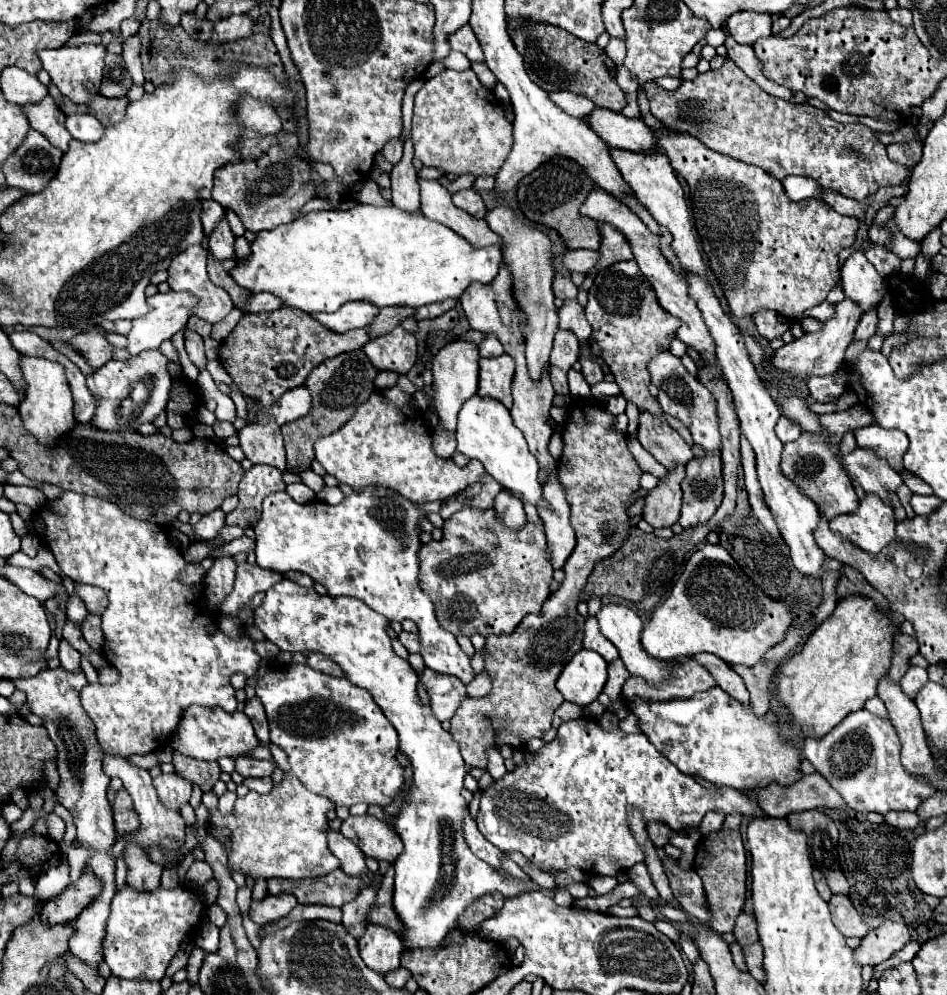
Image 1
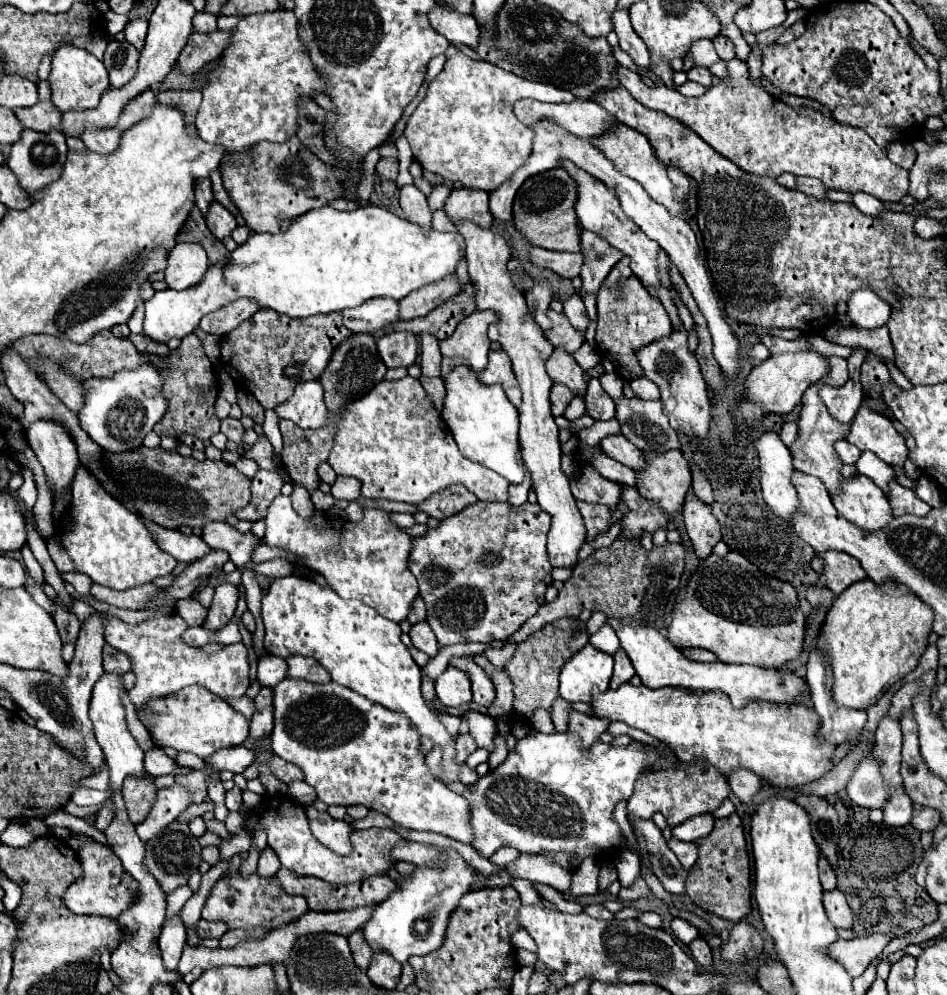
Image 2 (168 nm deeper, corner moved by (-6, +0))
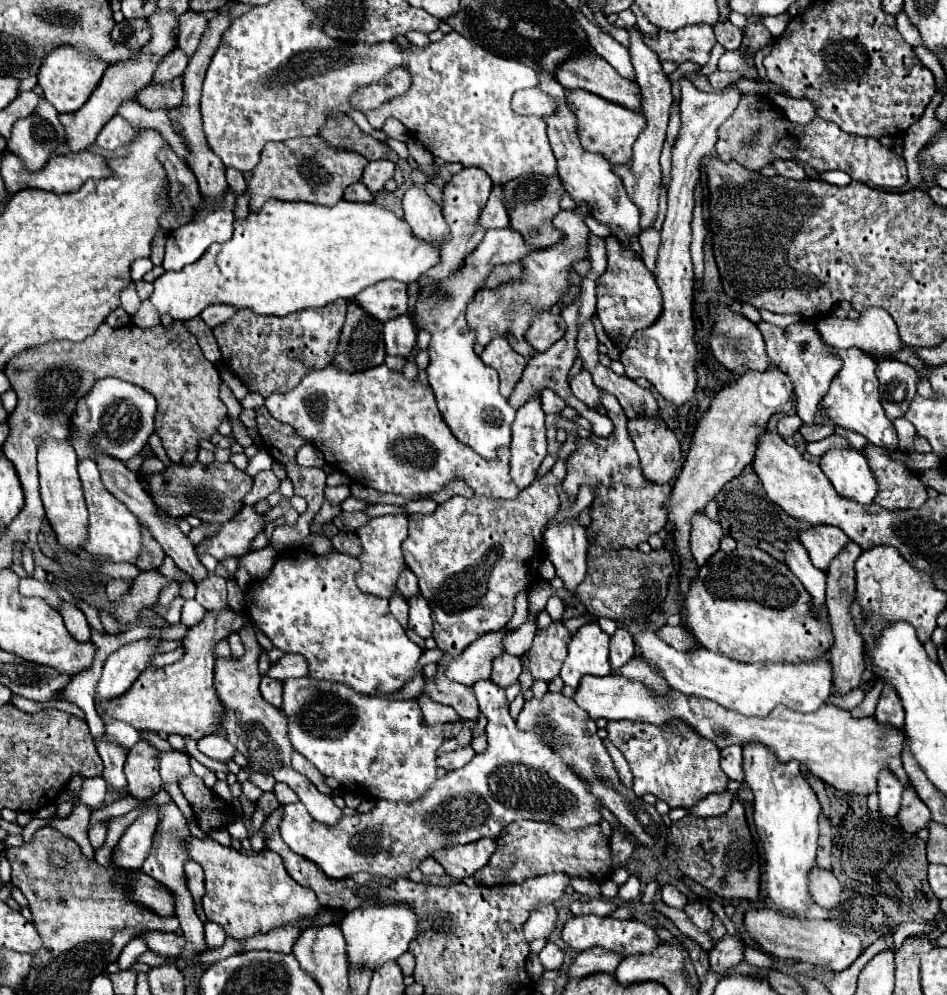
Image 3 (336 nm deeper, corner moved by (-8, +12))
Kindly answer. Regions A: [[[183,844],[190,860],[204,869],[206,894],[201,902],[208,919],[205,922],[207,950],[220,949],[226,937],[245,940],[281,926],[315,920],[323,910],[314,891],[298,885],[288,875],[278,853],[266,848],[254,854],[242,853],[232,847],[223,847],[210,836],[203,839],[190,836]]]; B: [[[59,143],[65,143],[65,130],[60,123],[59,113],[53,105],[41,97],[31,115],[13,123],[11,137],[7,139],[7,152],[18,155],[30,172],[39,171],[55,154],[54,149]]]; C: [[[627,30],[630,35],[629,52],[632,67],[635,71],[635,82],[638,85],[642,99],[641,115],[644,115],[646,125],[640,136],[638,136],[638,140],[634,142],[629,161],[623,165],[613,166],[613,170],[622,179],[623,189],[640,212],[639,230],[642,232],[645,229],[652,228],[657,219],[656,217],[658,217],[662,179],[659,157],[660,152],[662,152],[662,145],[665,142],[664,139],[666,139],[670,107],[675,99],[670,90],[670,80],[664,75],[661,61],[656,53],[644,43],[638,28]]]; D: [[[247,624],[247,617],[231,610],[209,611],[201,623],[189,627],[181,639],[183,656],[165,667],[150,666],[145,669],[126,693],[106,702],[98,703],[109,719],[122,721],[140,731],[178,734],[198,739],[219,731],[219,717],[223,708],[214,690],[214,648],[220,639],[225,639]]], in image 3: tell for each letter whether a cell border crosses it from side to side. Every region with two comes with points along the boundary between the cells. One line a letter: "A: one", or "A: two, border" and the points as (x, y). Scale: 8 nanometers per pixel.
A: two, border (207, 920), (219, 924), (227, 936)
B: one
C: one
D: one

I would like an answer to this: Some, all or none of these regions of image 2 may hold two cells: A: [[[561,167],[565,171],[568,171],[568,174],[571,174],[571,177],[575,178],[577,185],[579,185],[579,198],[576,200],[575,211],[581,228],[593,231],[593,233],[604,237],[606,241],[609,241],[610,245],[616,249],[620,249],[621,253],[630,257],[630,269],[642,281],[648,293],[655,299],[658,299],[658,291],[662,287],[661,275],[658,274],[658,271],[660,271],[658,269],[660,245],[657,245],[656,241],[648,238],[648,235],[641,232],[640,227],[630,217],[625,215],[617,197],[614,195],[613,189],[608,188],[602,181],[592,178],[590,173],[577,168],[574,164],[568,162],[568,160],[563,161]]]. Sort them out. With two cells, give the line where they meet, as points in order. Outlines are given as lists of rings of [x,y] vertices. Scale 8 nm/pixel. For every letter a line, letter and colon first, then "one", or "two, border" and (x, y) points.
A: one

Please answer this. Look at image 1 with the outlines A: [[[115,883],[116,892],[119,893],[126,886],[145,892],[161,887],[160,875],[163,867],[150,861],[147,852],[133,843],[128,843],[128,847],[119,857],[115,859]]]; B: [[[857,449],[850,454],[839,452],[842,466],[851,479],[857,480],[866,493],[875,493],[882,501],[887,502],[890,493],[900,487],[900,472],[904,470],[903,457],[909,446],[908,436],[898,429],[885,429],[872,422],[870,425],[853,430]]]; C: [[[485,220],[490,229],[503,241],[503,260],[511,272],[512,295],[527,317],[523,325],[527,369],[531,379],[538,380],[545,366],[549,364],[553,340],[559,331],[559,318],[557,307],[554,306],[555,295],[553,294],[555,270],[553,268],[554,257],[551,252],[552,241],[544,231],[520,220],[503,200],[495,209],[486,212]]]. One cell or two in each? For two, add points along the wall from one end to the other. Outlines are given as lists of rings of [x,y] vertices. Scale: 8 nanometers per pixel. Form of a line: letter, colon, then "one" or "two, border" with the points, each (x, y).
A: two, border (123, 854), (127, 870), (125, 875), (126, 883)
B: two, border (857, 447), (872, 450), (898, 474)
C: one

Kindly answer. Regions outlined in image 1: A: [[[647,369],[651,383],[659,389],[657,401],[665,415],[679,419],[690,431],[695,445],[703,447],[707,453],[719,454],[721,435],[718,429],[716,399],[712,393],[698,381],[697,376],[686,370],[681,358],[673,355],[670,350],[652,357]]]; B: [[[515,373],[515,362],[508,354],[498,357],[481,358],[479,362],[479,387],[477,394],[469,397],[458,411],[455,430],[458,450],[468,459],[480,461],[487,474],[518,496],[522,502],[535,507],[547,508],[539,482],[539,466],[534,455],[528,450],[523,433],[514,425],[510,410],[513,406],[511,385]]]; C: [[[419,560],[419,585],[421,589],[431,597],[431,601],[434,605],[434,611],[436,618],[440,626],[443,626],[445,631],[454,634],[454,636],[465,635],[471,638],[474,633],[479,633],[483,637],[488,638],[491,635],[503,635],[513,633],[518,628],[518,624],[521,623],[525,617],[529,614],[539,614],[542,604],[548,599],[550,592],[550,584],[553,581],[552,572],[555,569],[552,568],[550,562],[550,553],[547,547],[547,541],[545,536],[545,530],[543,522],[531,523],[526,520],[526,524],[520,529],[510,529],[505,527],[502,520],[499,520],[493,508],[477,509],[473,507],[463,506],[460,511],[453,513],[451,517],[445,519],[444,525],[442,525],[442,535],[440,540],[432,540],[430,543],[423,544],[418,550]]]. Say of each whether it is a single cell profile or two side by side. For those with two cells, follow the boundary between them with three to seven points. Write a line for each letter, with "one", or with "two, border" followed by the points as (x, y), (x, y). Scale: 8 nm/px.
A: one
B: two, border (477, 394), (491, 396), (509, 410)
C: one

